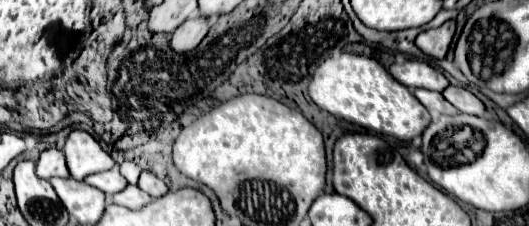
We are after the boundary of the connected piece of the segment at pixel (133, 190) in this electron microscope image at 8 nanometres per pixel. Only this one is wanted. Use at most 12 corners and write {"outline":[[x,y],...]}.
{"outline":[[127,186],[113,194],[113,202],[125,208],[149,204],[151,196],[139,186]]}

